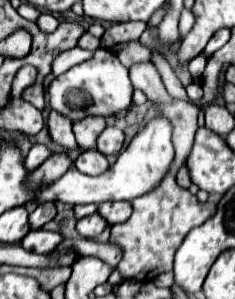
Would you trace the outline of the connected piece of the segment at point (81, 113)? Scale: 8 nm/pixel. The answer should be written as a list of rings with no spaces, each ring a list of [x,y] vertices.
[[[97,48],[89,60],[73,66],[47,86],[49,108],[65,118],[71,118],[73,122],[87,116],[115,116],[131,106],[131,94],[133,86],[129,70],[107,48]]]

